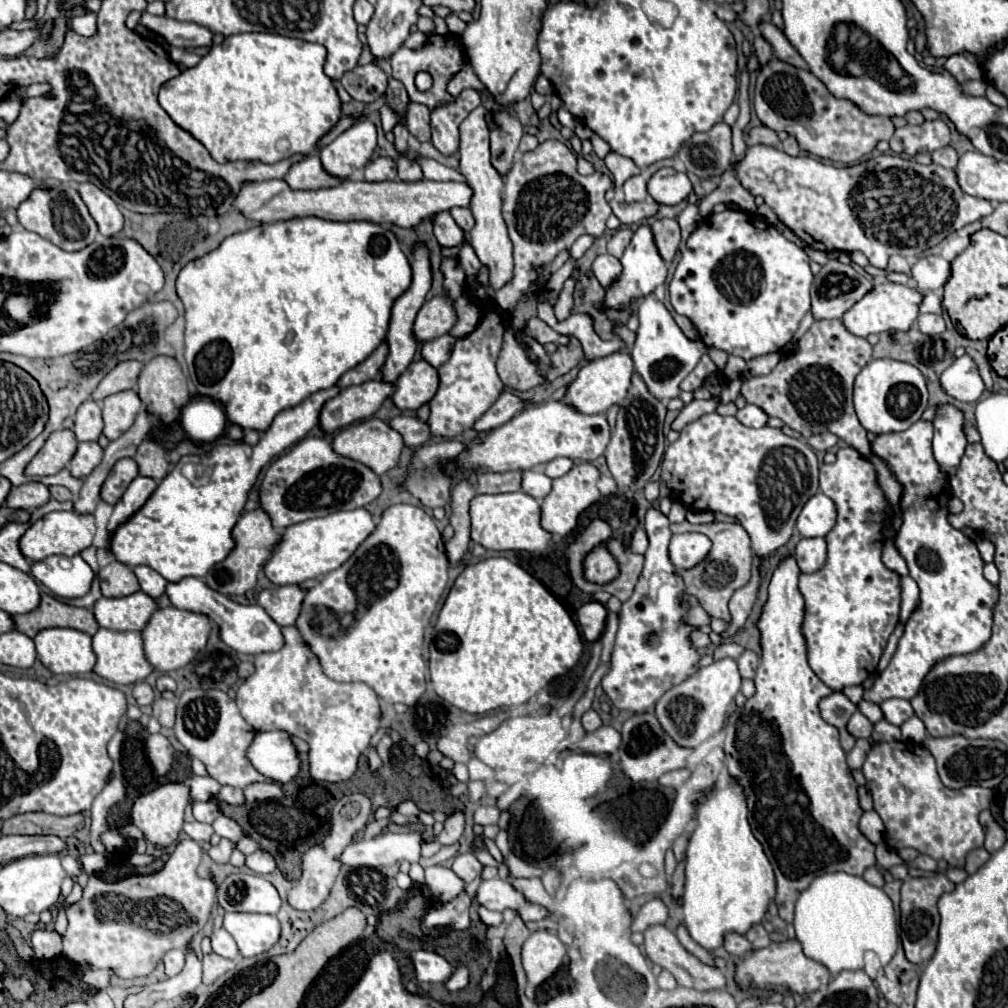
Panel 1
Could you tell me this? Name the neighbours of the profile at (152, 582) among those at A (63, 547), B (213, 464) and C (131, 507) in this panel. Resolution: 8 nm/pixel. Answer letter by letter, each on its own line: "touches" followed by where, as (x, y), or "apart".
A: apart
B: touches (153, 569)
C: apart

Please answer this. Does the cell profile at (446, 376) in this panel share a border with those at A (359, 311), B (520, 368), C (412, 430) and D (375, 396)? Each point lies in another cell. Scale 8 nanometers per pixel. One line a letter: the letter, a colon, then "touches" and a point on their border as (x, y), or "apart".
A: apart
B: touches (497, 356)
C: touches (430, 430)
D: apart

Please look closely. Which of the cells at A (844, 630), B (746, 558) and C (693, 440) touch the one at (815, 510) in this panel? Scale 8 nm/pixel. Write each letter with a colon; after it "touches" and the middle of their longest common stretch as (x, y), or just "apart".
A: touches (835, 509)
B: apart
C: touches (802, 508)

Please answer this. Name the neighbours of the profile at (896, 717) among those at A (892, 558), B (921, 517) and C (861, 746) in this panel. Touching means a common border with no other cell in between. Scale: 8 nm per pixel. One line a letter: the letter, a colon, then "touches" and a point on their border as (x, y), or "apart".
A: apart
B: touches (895, 697)
C: apart

